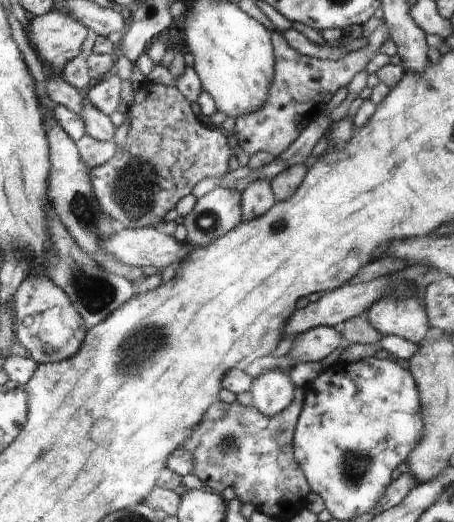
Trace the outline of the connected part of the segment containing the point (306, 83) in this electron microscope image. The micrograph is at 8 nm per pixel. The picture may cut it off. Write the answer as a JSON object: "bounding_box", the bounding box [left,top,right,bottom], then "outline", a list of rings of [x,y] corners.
{"bounding_box":[233,22,390,157],"outline":[[[382,22],[378,31],[367,38],[366,47],[343,55],[336,61],[301,55],[288,45],[282,34],[274,31],[271,35],[275,63],[274,77],[268,87],[266,105],[254,113],[238,117],[234,127],[233,140],[249,156],[260,151],[278,157],[280,153],[286,151],[300,133],[326,109],[332,97],[340,89],[346,88],[355,75],[366,69],[372,58],[379,53],[379,47],[388,39],[390,33],[388,33],[388,25]]]}

